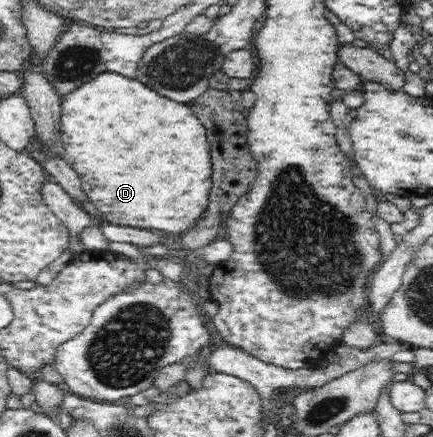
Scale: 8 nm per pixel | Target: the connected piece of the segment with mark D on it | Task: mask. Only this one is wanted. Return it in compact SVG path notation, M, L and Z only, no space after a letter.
M105 72L65 94L61 106L60 129L64 159L81 176L85 172L83 190L105 219L118 225L153 228L174 235L193 228L209 204L207 196L212 186L209 154L205 154L209 150L206 128L198 118L191 118L188 103L175 104L175 101L159 96L151 87L143 86L136 78Z

